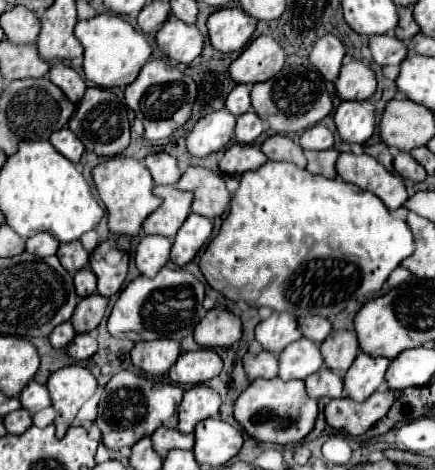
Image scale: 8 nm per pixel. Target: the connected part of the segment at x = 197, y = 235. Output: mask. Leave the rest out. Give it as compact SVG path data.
M190 214L174 238L170 252L172 262L176 266L186 266L196 256L196 252L210 240L210 234L212 222L204 216Z

